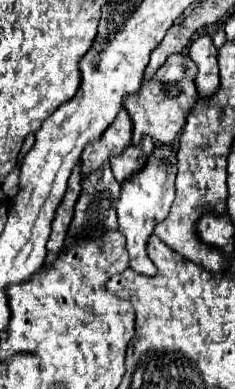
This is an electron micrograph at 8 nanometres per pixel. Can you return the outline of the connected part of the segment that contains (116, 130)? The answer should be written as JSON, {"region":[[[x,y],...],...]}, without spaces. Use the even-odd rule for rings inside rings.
{"region":[[[126,109],[118,113],[114,119],[114,125],[102,133],[102,137],[90,145],[86,145],[86,151],[82,153],[82,175],[94,173],[102,163],[106,163],[112,155],[118,155],[132,143],[132,125],[130,115]]]}

